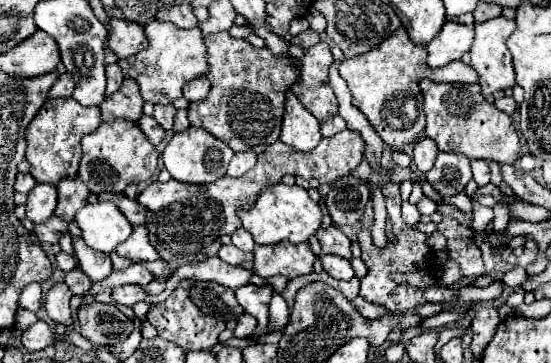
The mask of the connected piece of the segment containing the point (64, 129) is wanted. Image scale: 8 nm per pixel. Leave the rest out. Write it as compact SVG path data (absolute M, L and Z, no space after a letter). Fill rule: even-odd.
M48 98L48 102L40 108L26 130L26 160L32 166L30 174L36 178L36 182L56 186L62 178L76 178L78 162L82 156L80 140L88 132L94 132L100 122L102 120L98 106L82 106L74 98Z

